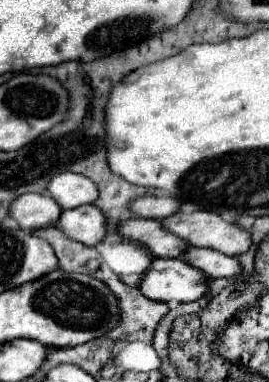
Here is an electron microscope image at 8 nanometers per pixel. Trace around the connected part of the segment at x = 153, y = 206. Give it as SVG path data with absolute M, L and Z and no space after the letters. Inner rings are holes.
M145 195L131 203L131 217L143 219L165 219L177 213L181 203L169 195Z

